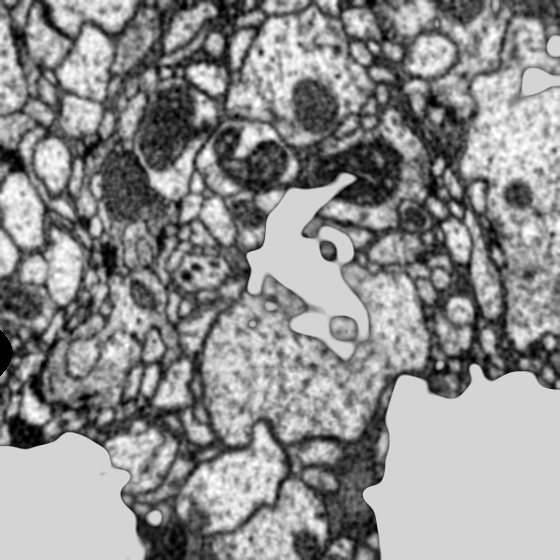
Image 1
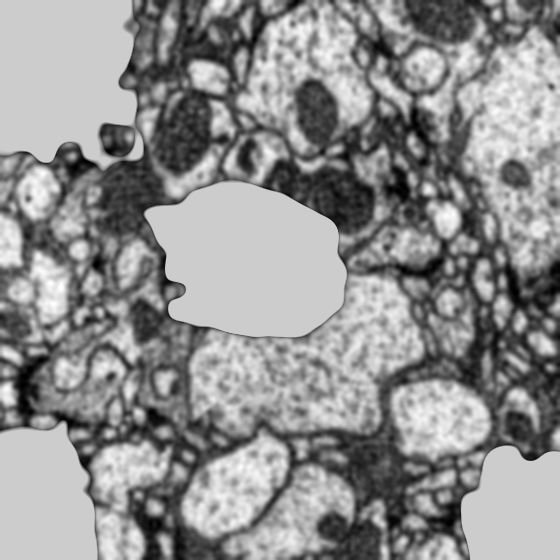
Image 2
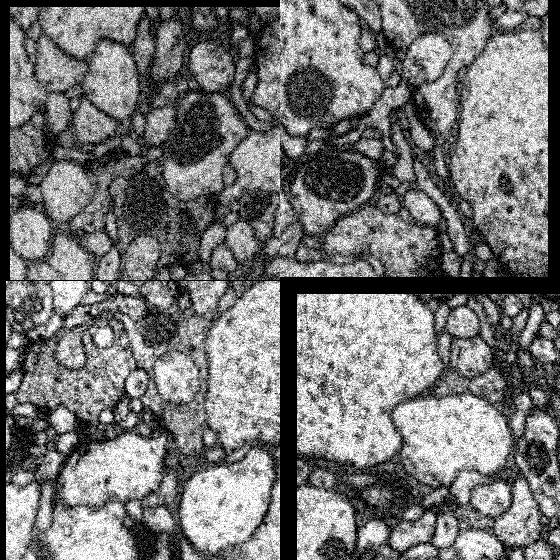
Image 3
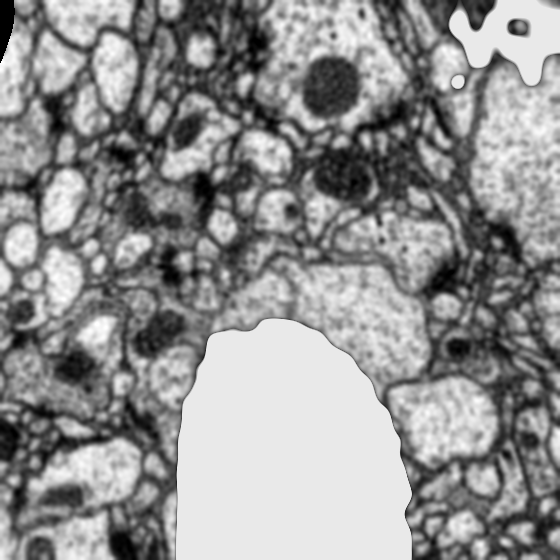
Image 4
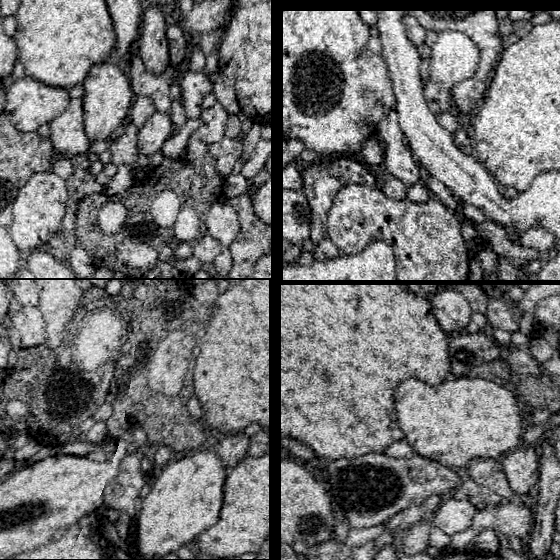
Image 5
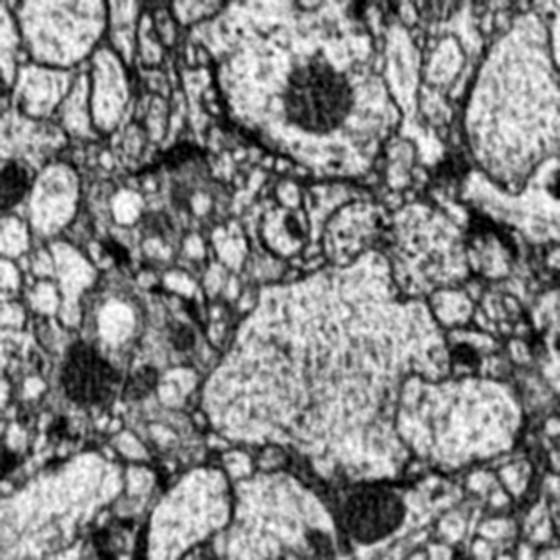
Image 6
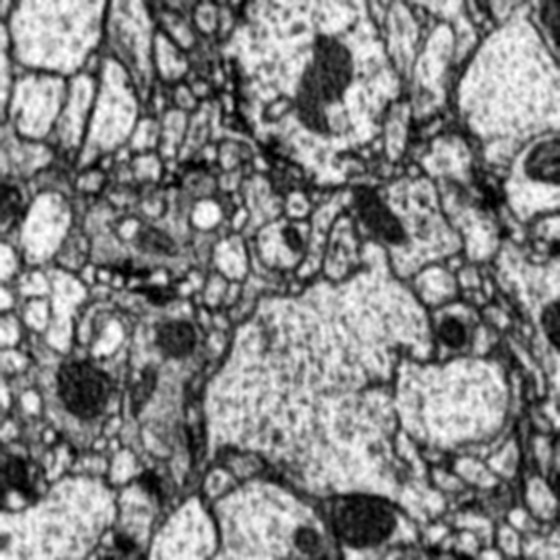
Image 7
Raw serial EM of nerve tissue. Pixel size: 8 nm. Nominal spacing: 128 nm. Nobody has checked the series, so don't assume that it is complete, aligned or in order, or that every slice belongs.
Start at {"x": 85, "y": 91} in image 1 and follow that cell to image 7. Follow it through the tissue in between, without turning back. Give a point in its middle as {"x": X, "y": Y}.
{"x": 113, "y": 119}

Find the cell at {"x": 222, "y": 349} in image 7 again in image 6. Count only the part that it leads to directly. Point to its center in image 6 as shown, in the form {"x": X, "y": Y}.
{"x": 215, "y": 333}

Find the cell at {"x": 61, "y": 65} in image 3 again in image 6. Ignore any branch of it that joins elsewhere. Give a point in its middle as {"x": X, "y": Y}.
{"x": 40, "y": 88}

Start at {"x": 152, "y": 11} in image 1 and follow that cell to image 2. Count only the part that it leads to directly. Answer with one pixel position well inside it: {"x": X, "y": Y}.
{"x": 141, "y": 51}

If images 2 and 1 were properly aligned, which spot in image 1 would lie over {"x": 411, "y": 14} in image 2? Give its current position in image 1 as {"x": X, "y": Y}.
{"x": 419, "y": 6}

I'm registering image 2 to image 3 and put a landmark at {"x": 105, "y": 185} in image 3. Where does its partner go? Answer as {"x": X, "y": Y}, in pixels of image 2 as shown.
{"x": 83, "y": 190}

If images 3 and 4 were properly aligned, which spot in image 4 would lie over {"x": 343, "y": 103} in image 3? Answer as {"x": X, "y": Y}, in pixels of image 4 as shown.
{"x": 366, "y": 99}

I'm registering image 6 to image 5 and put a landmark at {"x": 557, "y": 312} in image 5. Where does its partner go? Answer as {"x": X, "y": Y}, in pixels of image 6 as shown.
{"x": 559, "y": 309}

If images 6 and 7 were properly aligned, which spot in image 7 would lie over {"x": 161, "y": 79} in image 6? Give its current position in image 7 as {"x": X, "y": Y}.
{"x": 180, "y": 89}

